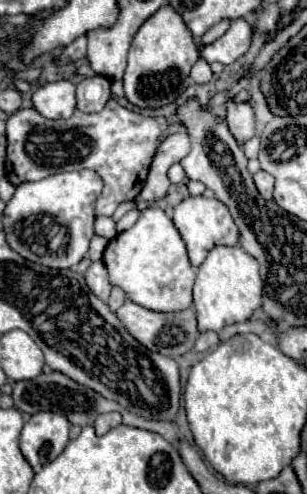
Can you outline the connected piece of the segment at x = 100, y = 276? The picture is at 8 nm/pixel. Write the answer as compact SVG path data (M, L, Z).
M95 261L91 263L91 267L87 269L85 273L85 281L89 285L89 289L103 301L109 299L109 293L113 289L111 281L109 281L109 275L107 275L107 267L103 261Z

